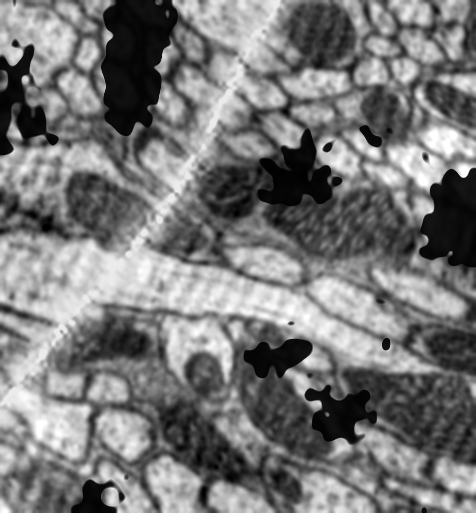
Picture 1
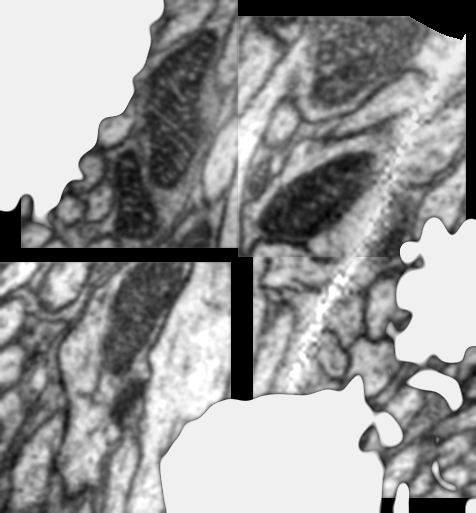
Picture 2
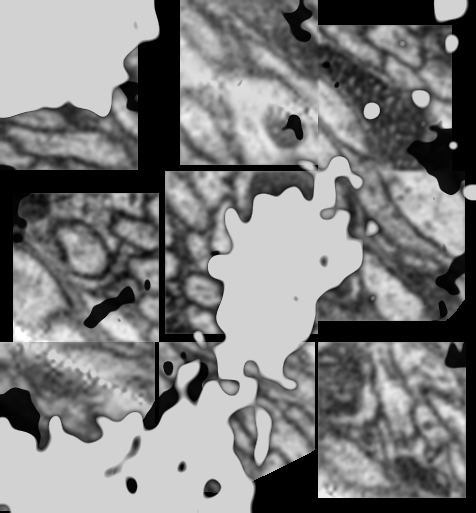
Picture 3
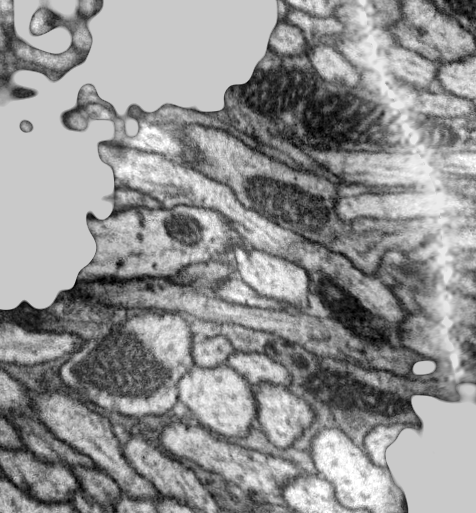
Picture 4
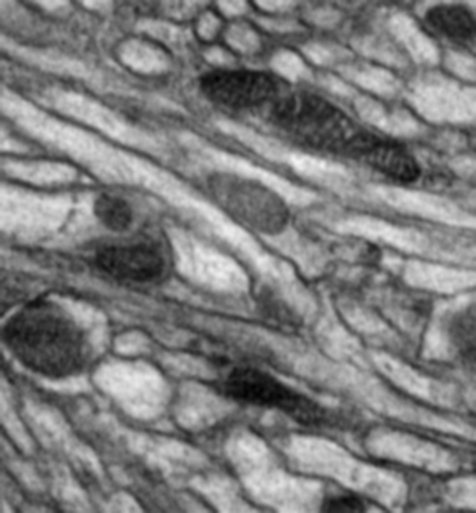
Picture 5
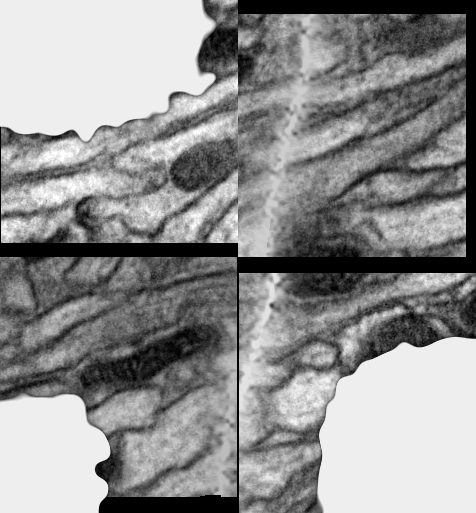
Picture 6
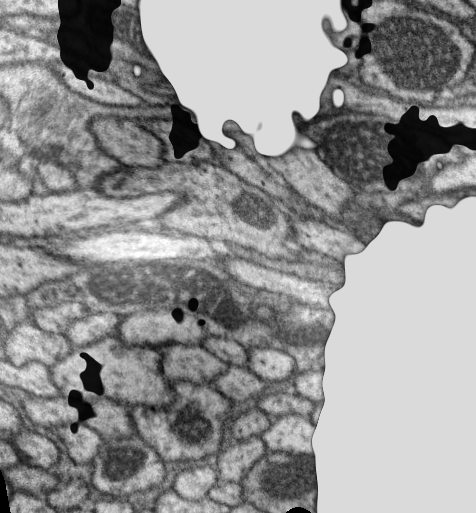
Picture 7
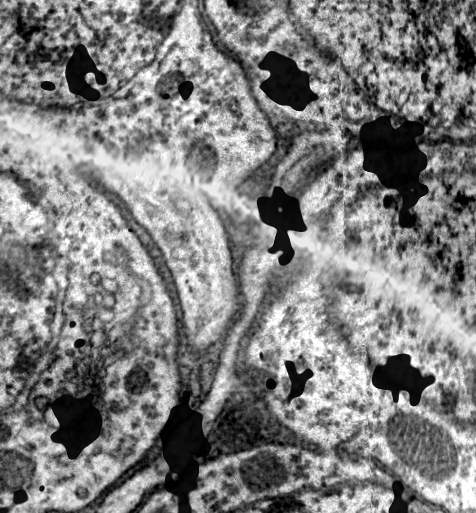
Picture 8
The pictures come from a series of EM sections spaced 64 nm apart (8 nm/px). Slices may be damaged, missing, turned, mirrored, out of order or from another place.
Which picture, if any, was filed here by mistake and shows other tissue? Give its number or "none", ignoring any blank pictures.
8

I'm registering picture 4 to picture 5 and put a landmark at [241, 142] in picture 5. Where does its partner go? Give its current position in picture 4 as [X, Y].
[280, 147]

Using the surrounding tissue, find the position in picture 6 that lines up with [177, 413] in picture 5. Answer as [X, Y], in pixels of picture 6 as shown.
[271, 422]

